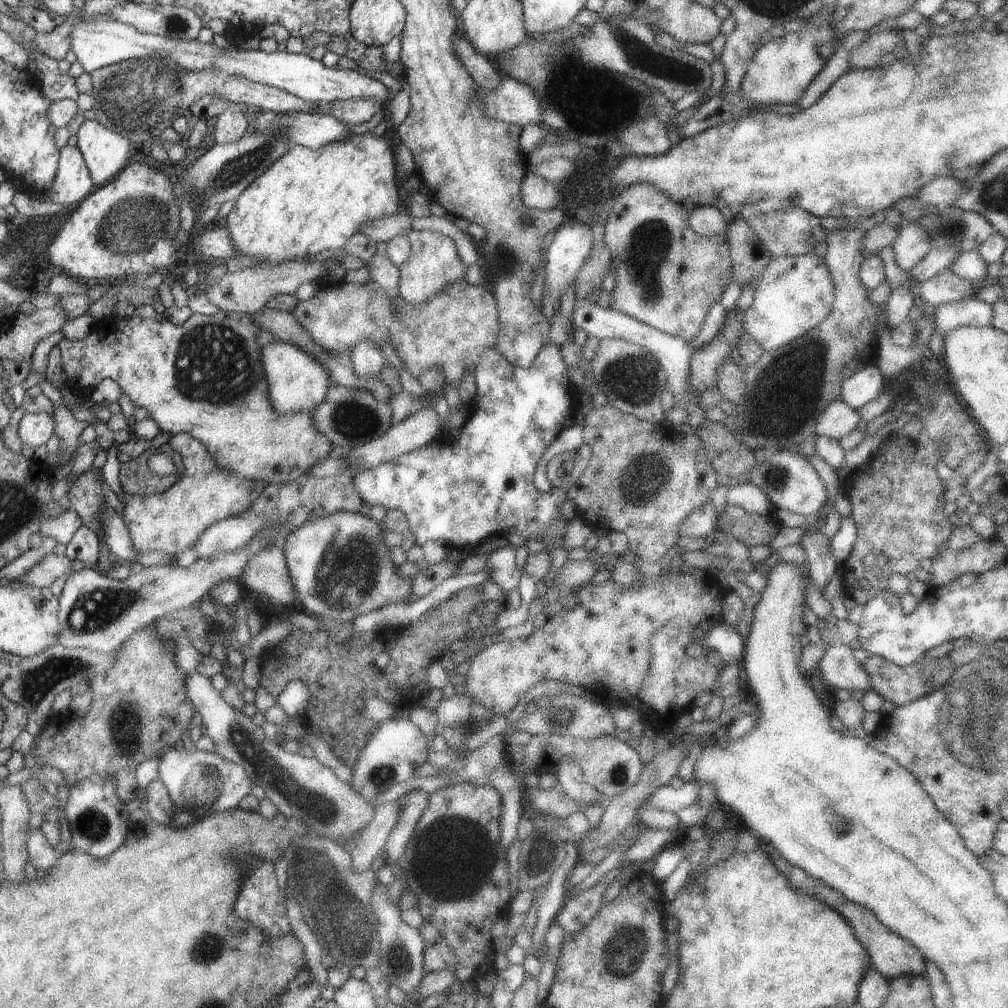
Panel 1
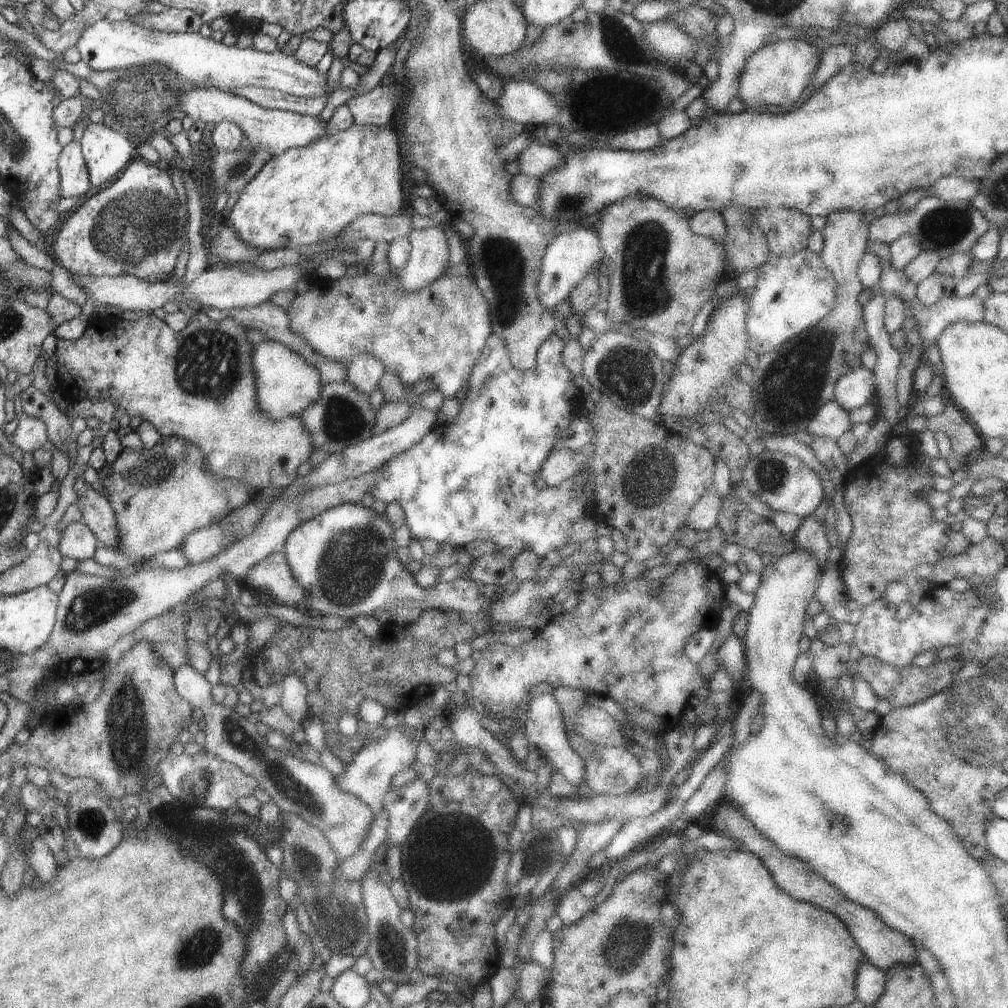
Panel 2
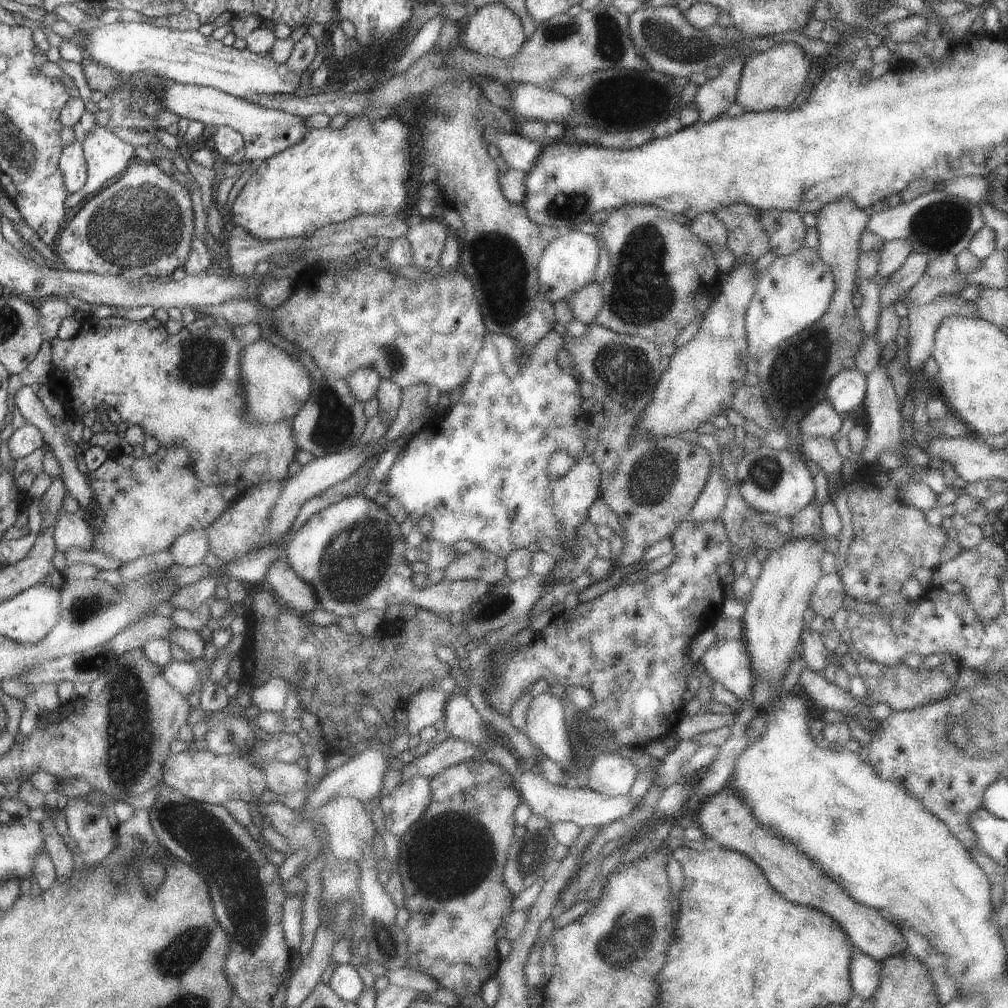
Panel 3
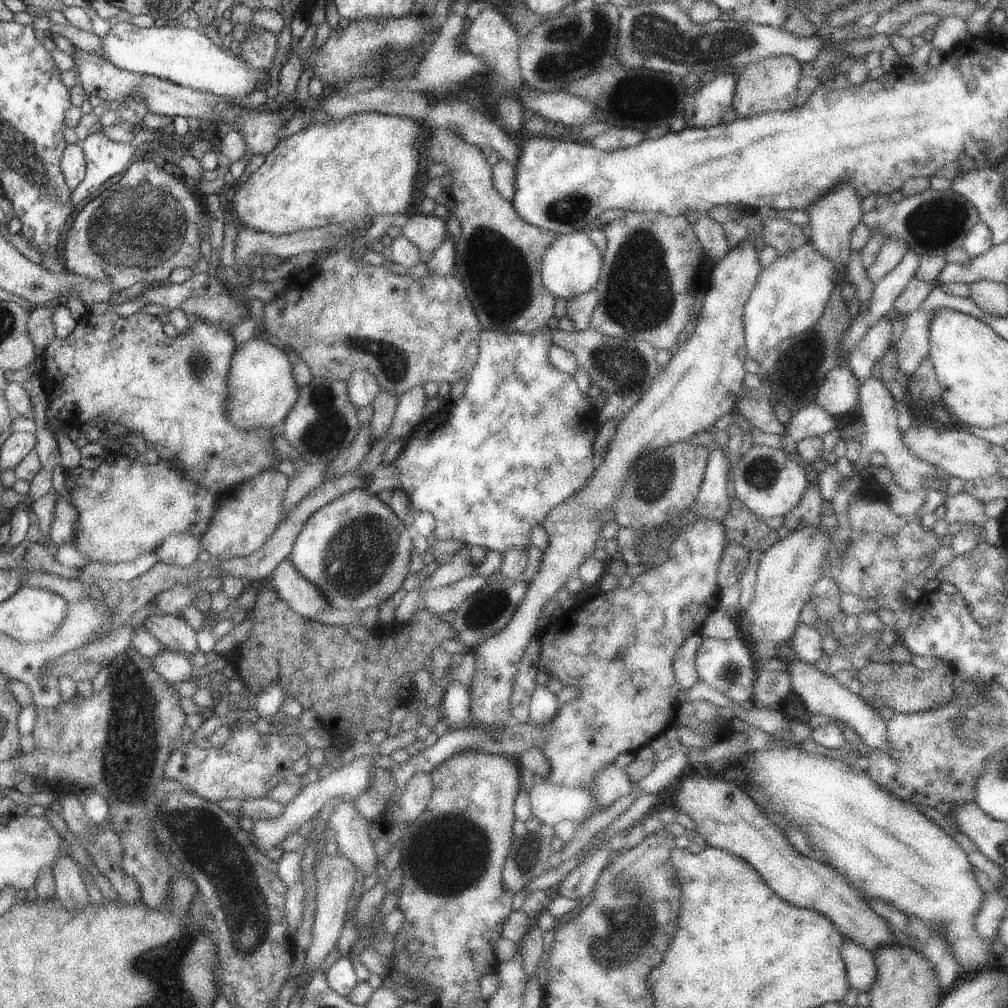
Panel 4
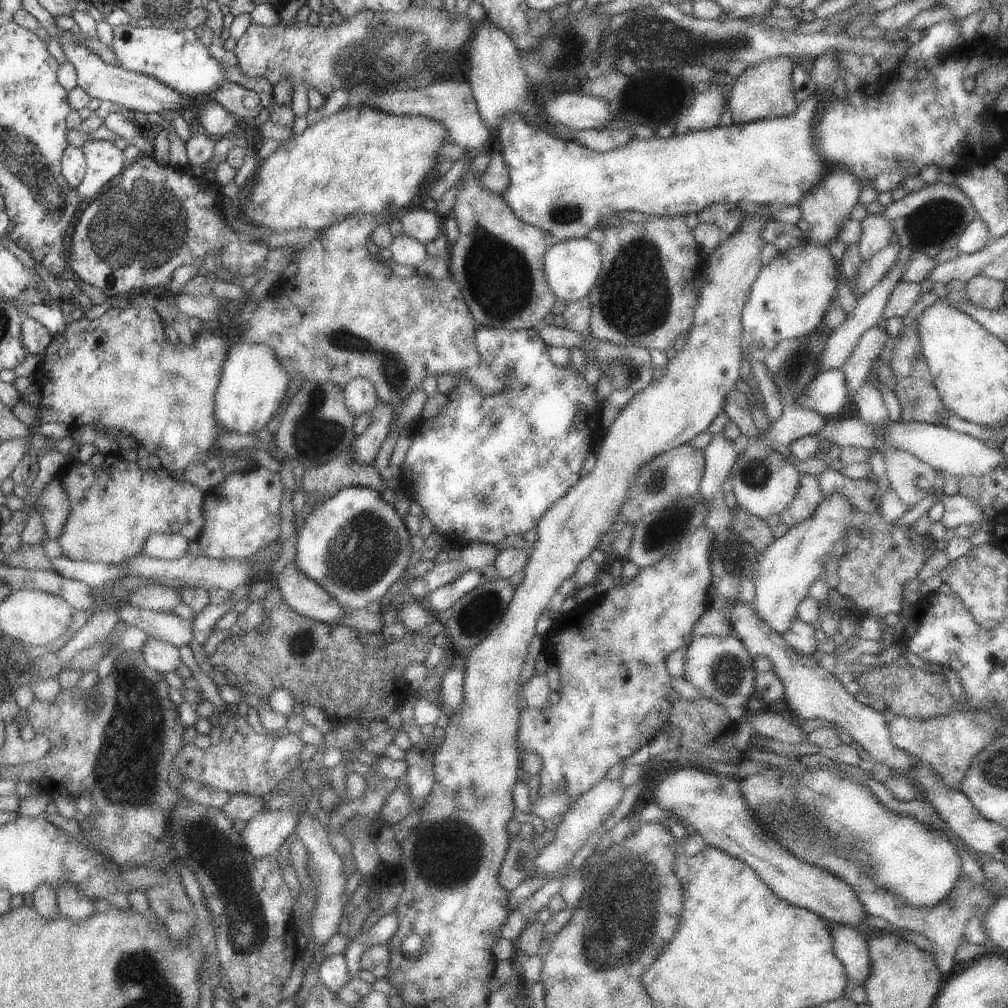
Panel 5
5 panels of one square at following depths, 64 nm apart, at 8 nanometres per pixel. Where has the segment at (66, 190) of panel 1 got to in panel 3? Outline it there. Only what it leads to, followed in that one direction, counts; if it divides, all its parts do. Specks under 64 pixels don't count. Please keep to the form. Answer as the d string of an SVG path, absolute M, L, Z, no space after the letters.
M75 141L66 146L61 156L61 169L70 194L84 186L87 181L87 166L82 143Z

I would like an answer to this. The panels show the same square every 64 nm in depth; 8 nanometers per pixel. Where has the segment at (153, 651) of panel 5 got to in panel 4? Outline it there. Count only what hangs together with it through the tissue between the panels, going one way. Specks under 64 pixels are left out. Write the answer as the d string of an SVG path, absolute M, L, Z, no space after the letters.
M164 647L155 657L151 658L153 669L168 682L189 680L193 666L188 659L178 651Z

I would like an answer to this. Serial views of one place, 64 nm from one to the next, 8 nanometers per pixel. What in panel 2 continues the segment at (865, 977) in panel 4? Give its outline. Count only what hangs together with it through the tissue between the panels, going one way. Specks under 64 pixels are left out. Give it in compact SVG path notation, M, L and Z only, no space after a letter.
M862 961L858 965L856 976L857 1000L865 1006L873 1006L884 992L885 972L870 961Z

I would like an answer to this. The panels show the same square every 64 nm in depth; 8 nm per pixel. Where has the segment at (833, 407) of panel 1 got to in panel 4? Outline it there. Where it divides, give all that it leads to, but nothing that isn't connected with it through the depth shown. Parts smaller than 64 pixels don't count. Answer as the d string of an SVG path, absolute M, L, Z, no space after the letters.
M816 405L803 406L791 413L790 420L784 425L782 440L786 437L797 443L806 437L822 437L838 426L837 418Z

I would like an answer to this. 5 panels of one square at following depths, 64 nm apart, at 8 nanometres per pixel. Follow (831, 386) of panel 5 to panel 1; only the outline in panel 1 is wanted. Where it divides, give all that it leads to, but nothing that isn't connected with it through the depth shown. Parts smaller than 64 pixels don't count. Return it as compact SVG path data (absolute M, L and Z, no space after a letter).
M874 364L864 366L842 382L841 400L854 410L859 410L877 398L886 388L886 384L886 378Z

